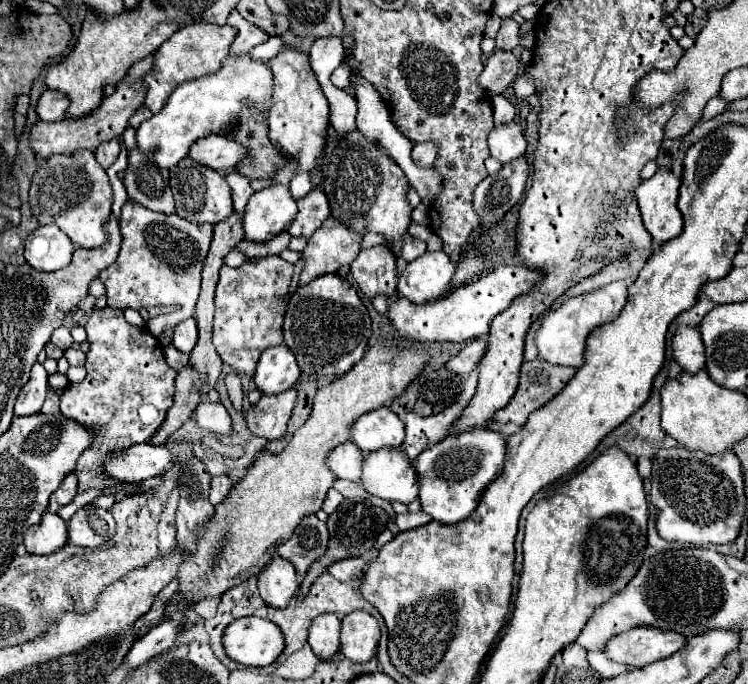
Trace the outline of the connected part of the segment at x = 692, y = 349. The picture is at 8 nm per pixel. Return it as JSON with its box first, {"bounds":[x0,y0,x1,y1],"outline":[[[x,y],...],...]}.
{"bounds":[673,326,705,374],"outline":[[[679,326],[673,336],[673,358],[689,374],[697,374],[705,368],[705,350],[697,328]]]}

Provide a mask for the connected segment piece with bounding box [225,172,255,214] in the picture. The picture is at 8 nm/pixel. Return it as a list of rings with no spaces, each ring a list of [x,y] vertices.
[[[229,172],[225,174],[225,180],[229,182],[231,190],[233,190],[233,208],[237,214],[243,214],[245,210],[245,204],[247,200],[253,196],[253,188],[251,188],[251,180],[241,176],[241,174],[235,174],[235,172]]]

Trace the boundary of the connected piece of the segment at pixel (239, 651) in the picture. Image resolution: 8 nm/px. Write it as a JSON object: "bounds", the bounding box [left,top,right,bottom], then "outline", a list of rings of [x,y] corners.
{"bounds":[223,616,285,666],"outline":[[[245,616],[231,622],[223,634],[223,646],[231,660],[245,666],[269,666],[285,648],[281,630],[269,620]]]}

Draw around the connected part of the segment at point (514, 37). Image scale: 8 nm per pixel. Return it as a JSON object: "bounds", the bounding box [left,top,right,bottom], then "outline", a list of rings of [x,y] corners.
{"bounds":[495,18,519,50],"outline":[[[503,18],[495,44],[499,50],[513,50],[519,46],[519,28],[513,18]]]}

